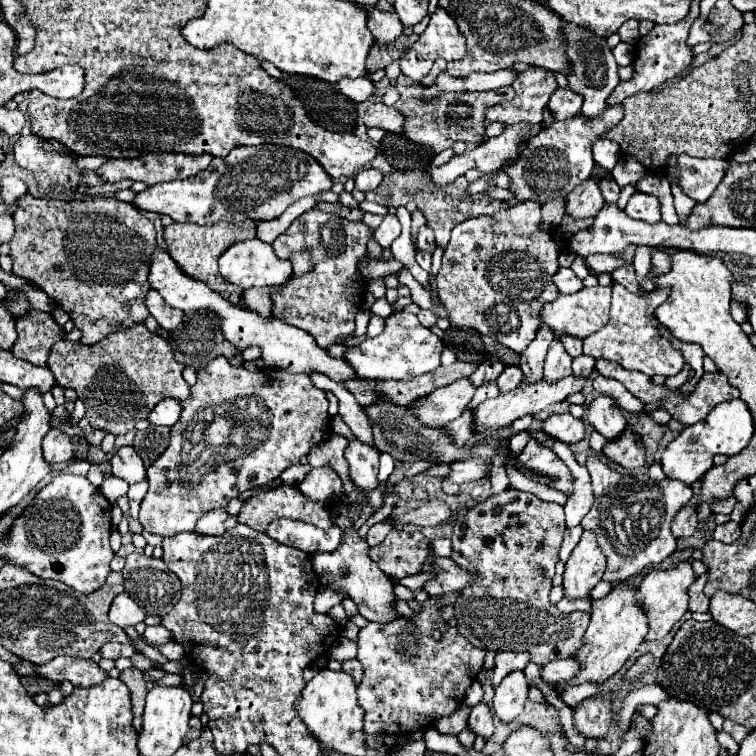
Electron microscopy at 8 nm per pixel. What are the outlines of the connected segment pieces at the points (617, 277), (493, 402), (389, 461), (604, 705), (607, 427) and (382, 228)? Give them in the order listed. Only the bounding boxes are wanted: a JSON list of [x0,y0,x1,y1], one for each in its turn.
[[613,265,643,295],[473,377,585,435],[378,453,394,488],[573,693,613,739],[587,395,627,441],[373,215,401,249]]

